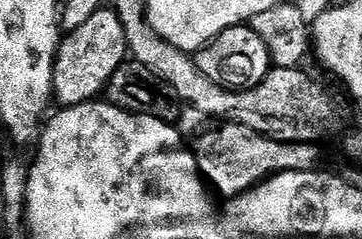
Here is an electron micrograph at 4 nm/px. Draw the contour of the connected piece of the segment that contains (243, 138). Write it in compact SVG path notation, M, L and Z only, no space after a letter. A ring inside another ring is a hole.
M223 124L220 127L203 142L201 173L216 191L219 189L224 194L224 199L230 200L246 194L251 187L259 185L264 178L280 170L310 170L318 163L315 161L319 154L314 145L274 142L271 138L254 134L249 128L234 124Z

